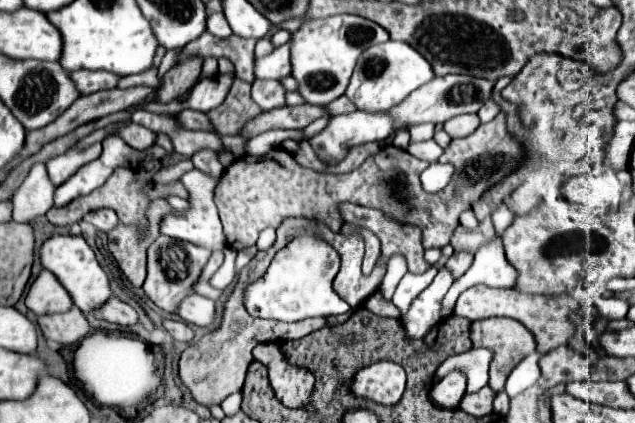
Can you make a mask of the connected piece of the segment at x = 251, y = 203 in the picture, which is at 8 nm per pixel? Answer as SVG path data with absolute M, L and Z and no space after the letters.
M500 111L492 121L482 123L468 137L454 139L448 145L438 161L452 163L456 171L452 181L438 193L426 193L420 185L420 173L428 167L428 161L420 161L394 145L382 147L378 155L368 157L358 169L344 175L322 175L300 167L289 152L276 149L268 159L244 155L226 167L214 189L214 203L220 213L226 243L236 251L254 245L262 229L270 225L278 227L286 217L316 219L338 233L338 227L342 225L338 205L344 201L384 211L398 217L402 223L420 227L424 249L430 249L448 245L458 227L460 213L470 209L486 189L520 169L524 159L524 147L506 129L506 113Z

